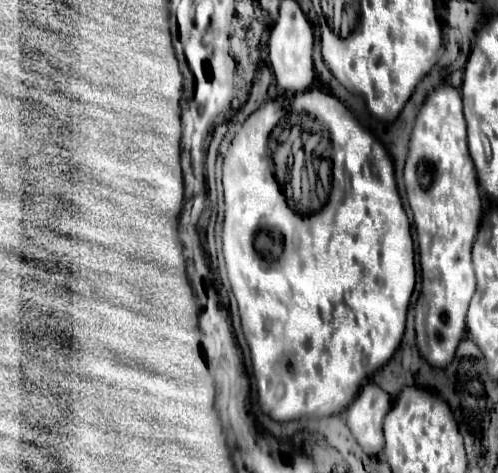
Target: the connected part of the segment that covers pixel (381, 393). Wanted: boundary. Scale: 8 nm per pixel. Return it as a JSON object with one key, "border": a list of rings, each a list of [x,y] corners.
{"border":[[[365,384],[347,408],[347,426],[367,456],[383,452],[383,418],[391,408],[391,396],[377,384]]]}

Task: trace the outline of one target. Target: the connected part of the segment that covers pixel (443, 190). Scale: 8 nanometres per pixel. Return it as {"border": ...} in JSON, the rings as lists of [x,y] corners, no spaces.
{"border":[[[449,84],[433,90],[421,106],[421,112],[415,120],[413,136],[409,142],[409,156],[405,162],[405,190],[407,200],[413,210],[417,242],[419,242],[419,260],[423,270],[423,288],[415,306],[415,334],[417,348],[421,358],[435,368],[445,368],[465,338],[465,314],[469,302],[475,294],[475,272],[471,264],[471,244],[477,234],[479,218],[482,214],[482,196],[479,184],[475,180],[475,166],[467,150],[467,128],[463,120],[463,106],[459,90]]]}

